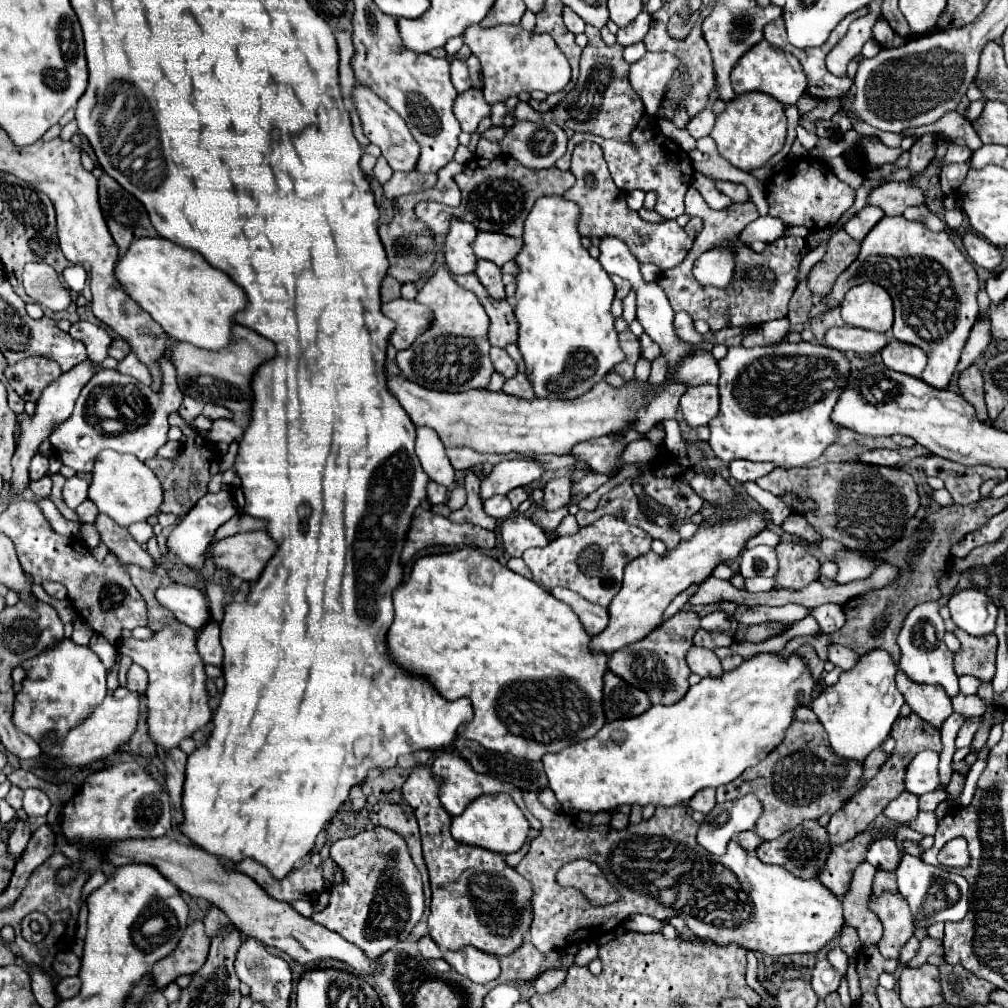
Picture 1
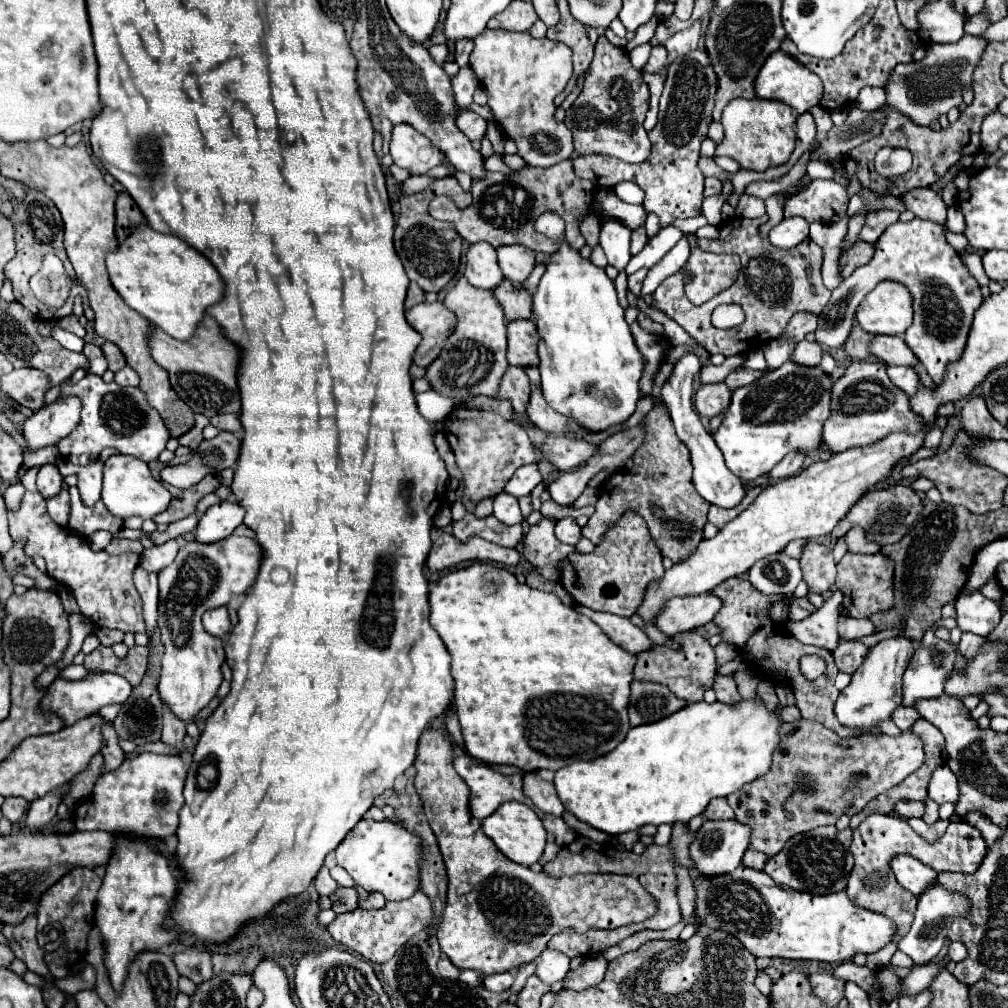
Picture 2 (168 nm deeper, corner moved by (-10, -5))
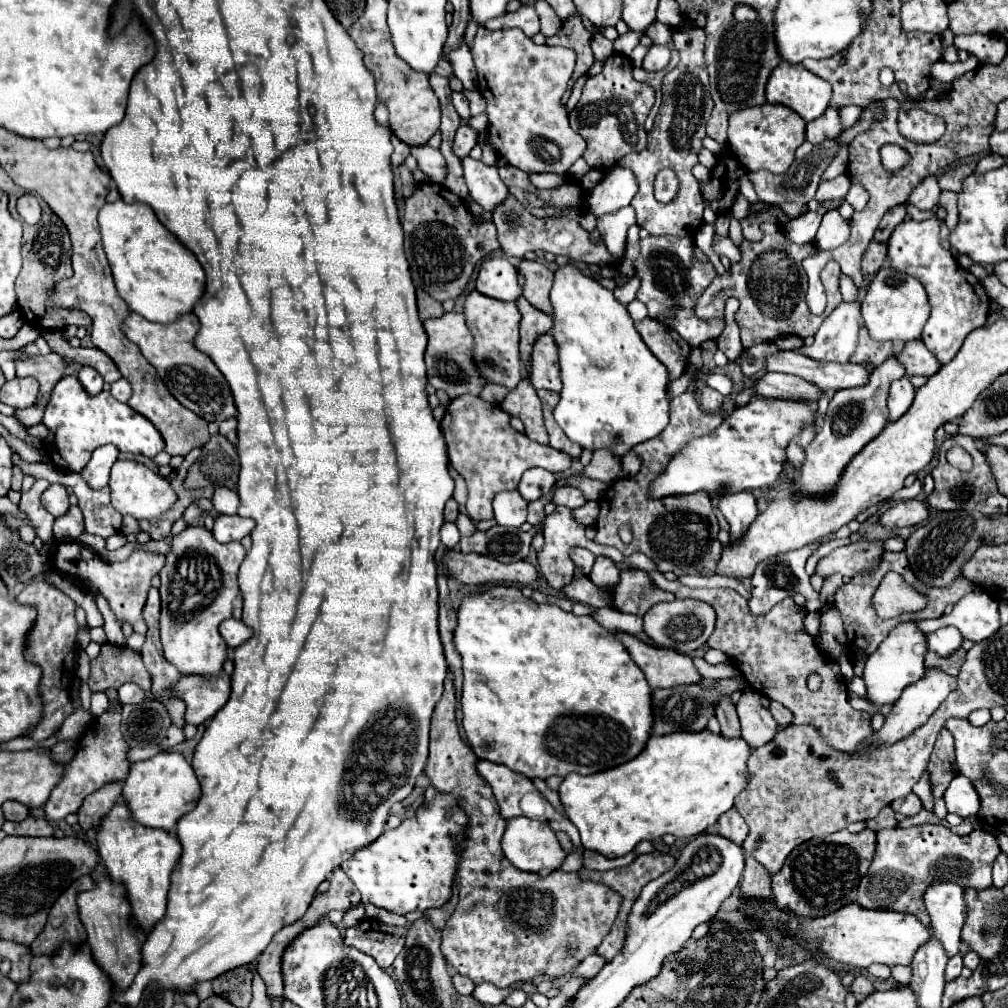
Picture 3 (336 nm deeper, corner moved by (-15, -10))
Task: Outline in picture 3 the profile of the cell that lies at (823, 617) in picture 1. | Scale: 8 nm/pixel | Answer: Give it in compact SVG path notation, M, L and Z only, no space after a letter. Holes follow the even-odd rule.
M972 591L954 605L950 615L914 622L924 633L936 631L946 625L954 625L960 629L964 639L978 643L978 641L988 639L1000 629L998 601L988 593Z

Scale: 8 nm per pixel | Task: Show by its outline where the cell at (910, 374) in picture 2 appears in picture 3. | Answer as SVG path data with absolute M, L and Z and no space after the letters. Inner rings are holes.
M904 375L890 385L890 395L888 395L890 421L900 419L908 411L912 401L914 401L914 387L912 387L910 379Z

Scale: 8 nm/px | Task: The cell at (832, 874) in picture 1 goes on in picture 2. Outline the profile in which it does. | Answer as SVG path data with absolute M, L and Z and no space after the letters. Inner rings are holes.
M873 814L867 816L853 832L853 842L851 842L851 854L855 858L855 868L849 876L847 884L847 896L855 906L875 910L879 914L889 916L897 926L899 934L895 942L909 932L917 908L917 896L907 892L897 880L895 874L891 872L891 860L899 854L909 854L917 858L919 862L930 866L937 873L941 872L961 872L961 874L971 874L977 872L979 864L983 862L983 856L987 854L985 840L981 832L967 824L967 822L951 822L945 834L933 842L927 842L921 838L909 824L907 820L899 816L883 816L883 814Z

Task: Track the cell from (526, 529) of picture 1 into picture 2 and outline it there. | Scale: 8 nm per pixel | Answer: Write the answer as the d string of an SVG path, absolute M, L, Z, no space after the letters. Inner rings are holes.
M543 516L523 538L523 554L533 564L533 568L551 582L559 582L559 564L573 552L573 546L567 546L555 538L555 518Z

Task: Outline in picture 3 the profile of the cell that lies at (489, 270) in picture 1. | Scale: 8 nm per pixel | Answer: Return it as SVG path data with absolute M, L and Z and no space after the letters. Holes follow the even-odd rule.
M520 297L516 301L516 305L518 305L518 311L522 315L522 321L520 321L520 355L522 355L524 367L528 369L528 353L532 351L532 341L536 341L536 337L540 333L546 333L552 329L552 317L546 313L540 313L524 297Z

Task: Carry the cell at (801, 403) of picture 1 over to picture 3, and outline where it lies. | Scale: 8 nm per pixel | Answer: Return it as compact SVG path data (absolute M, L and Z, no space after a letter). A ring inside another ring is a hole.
M754 395L744 407L734 409L734 415L722 421L722 425L712 431L710 435L704 435L696 441L692 441L684 451L680 451L666 467L666 471L650 485L652 497L668 497L668 495L684 495L684 493L696 493L706 491L708 495L714 495L722 487L730 487L732 491L752 491L770 487L782 473L782 467L786 463L786 447L794 435L798 435L804 427L804 423L814 425L816 423L816 405L812 401L790 401L790 399L766 399Z

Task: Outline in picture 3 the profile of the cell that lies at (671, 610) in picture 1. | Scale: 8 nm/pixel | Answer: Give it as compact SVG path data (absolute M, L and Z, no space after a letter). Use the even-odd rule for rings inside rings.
M494 585L476 593L468 593L462 597L460 607L458 607L458 621L456 629L452 633L452 641L456 651L462 657L462 669L464 669L464 685L462 685L462 713L464 713L464 733L466 739L476 753L478 759L486 759L498 765L506 765L508 769L526 775L528 779L540 777L548 779L552 775L568 775L568 773L580 773L580 775L590 775L596 771L604 771L616 765L622 765L630 759L634 759L640 751L642 745L650 737L650 725L652 725L652 711L650 711L650 695L652 689L640 671L638 665L630 659L628 651L620 641L616 641L614 633L608 629L600 627L590 615L586 617L576 617L574 613L568 613L560 609L558 605L546 605L546 603L536 603L530 597L524 597L522 591L514 585Z

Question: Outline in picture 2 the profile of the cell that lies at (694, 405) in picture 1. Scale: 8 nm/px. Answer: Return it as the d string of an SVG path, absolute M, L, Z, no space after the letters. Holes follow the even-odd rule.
M725 382L703 384L695 392L695 410L707 418L713 418L719 412L723 412L729 406L729 402L731 402L731 390L727 388Z

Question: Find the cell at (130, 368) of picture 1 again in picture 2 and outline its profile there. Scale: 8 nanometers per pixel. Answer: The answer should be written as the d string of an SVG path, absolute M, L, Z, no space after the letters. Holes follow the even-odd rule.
M125 366L125 368L121 368L121 370L115 374L115 382L117 382L119 386L137 386L137 384L139 384L139 376L137 376L137 372L133 372L133 368Z

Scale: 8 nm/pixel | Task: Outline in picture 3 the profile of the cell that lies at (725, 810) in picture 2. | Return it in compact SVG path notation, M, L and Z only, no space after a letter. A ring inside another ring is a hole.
M732 807L730 811L726 811L720 819L718 819L718 833L728 837L730 841L736 841L742 845L744 837L748 835L748 825L742 819L742 815Z

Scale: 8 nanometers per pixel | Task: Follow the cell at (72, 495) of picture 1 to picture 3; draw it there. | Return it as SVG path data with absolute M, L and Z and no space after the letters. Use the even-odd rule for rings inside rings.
M106 445L100 447L92 453L92 459L88 461L88 465L80 471L80 477L92 487L92 489L102 489L108 485L108 475L110 475L110 467L114 465L118 457L116 447Z

